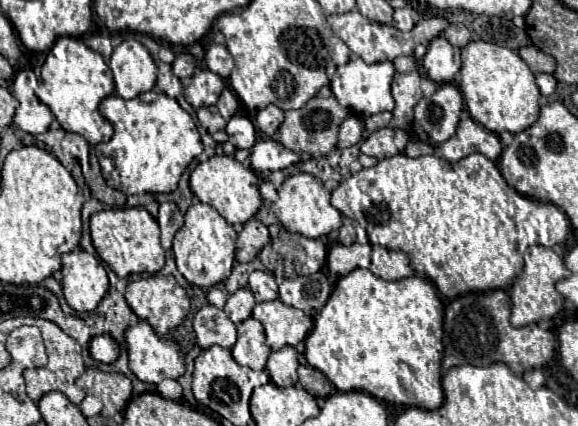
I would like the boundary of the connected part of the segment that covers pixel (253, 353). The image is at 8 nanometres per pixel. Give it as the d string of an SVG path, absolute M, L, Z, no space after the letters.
M252 317L240 323L238 341L232 347L232 357L236 359L236 363L260 371L266 367L268 355L270 355L270 347L266 345L262 323Z

